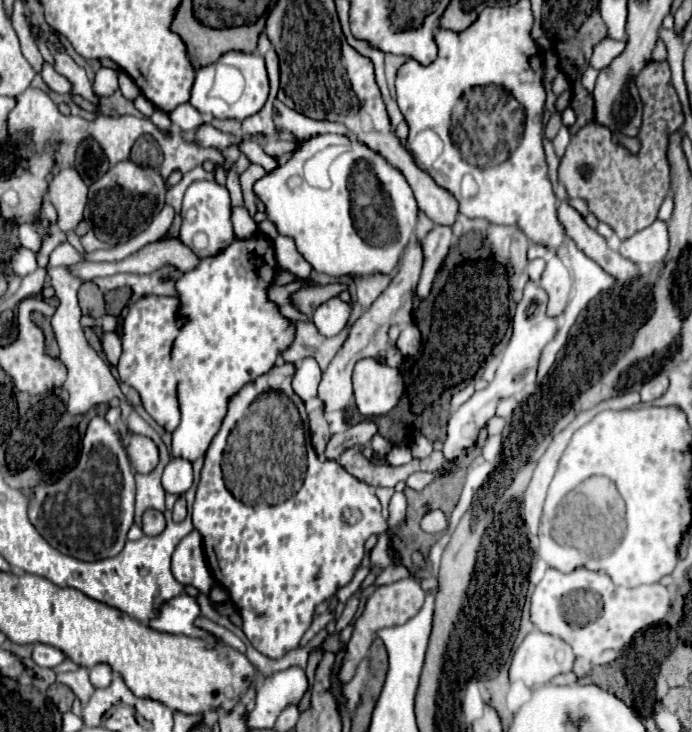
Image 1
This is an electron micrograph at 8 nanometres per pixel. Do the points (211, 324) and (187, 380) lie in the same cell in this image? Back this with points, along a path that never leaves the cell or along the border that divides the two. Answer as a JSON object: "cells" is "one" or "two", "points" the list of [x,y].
{"cells":"one","points":[[196,328],[189,360]]}

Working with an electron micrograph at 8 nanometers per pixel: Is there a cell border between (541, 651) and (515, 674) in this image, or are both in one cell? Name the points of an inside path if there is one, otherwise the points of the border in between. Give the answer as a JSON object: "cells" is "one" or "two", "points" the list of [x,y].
{"cells":"one","points":[[529,666]]}

